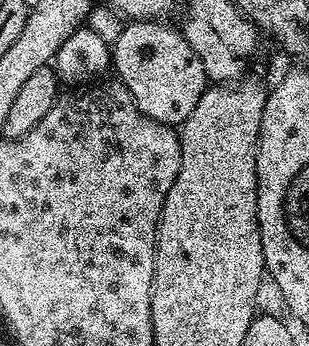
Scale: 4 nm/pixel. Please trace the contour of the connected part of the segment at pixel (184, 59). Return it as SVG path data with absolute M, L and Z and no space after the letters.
M135 20L126 23L119 38L111 46L111 68L116 79L127 86L131 98L144 116L170 126L185 123L191 110L195 110L195 102L199 102L207 87L207 77L203 70L203 62L199 62L199 54L191 50L191 46L178 29L176 32L169 22L161 20Z

